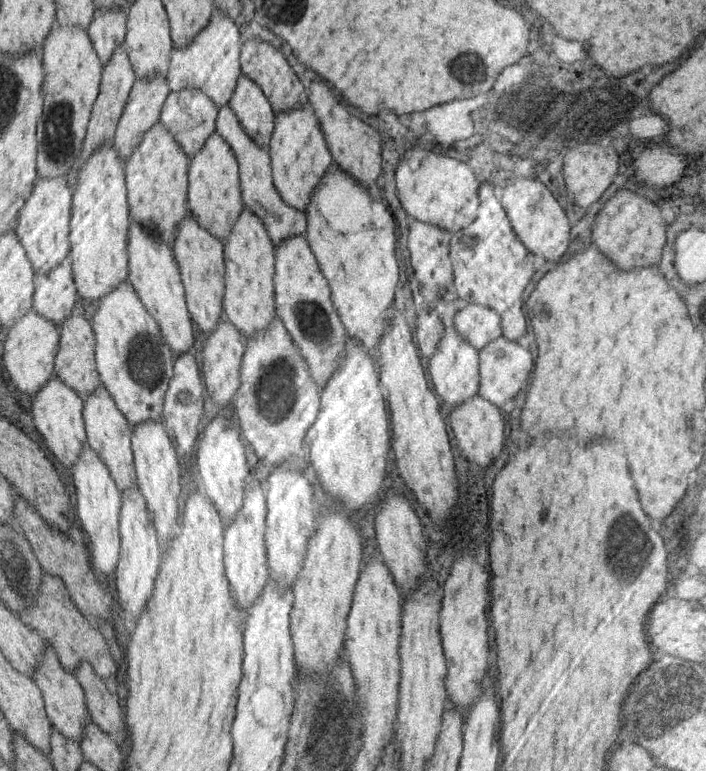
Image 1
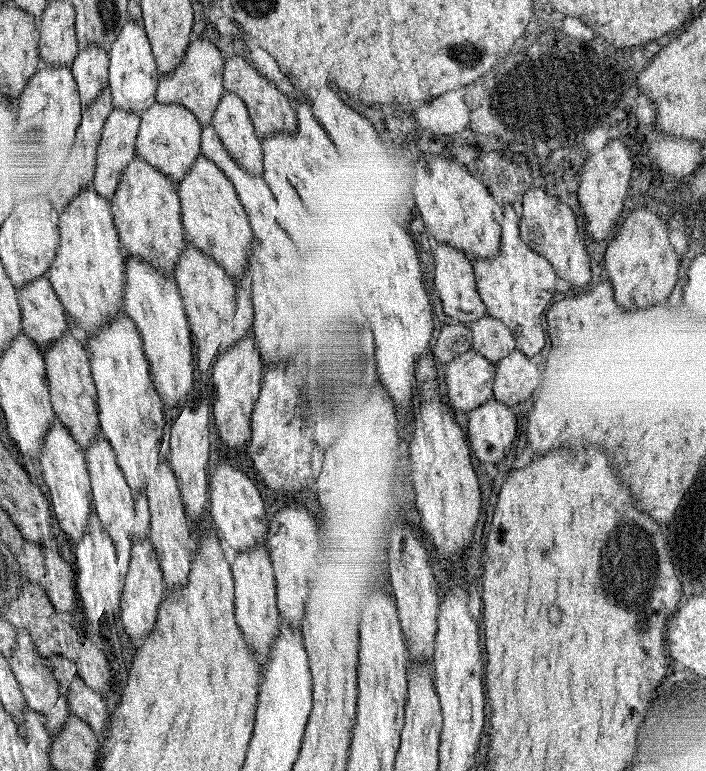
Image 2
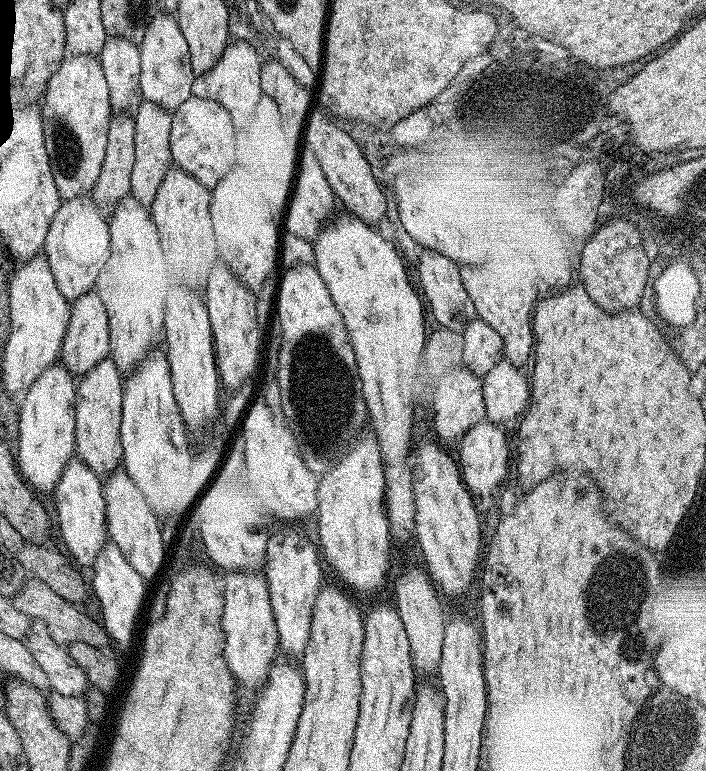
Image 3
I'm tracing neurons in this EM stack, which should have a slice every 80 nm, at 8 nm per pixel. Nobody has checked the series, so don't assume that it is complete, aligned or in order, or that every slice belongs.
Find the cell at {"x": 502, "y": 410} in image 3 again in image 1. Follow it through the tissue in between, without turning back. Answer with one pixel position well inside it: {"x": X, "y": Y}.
{"x": 504, "y": 367}

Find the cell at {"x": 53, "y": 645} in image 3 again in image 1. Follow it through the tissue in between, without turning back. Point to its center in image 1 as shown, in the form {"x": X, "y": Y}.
{"x": 64, "y": 700}

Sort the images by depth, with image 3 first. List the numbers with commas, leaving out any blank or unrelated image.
3, 2, 1

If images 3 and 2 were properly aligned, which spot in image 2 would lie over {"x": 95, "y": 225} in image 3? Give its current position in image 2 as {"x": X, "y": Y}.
{"x": 48, "y": 229}

